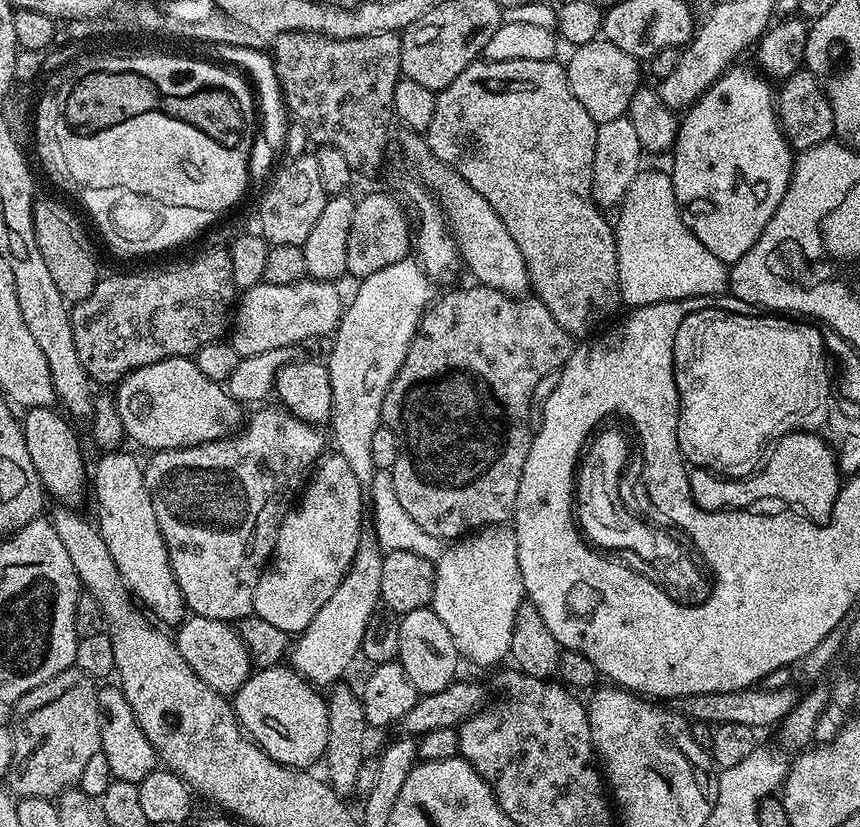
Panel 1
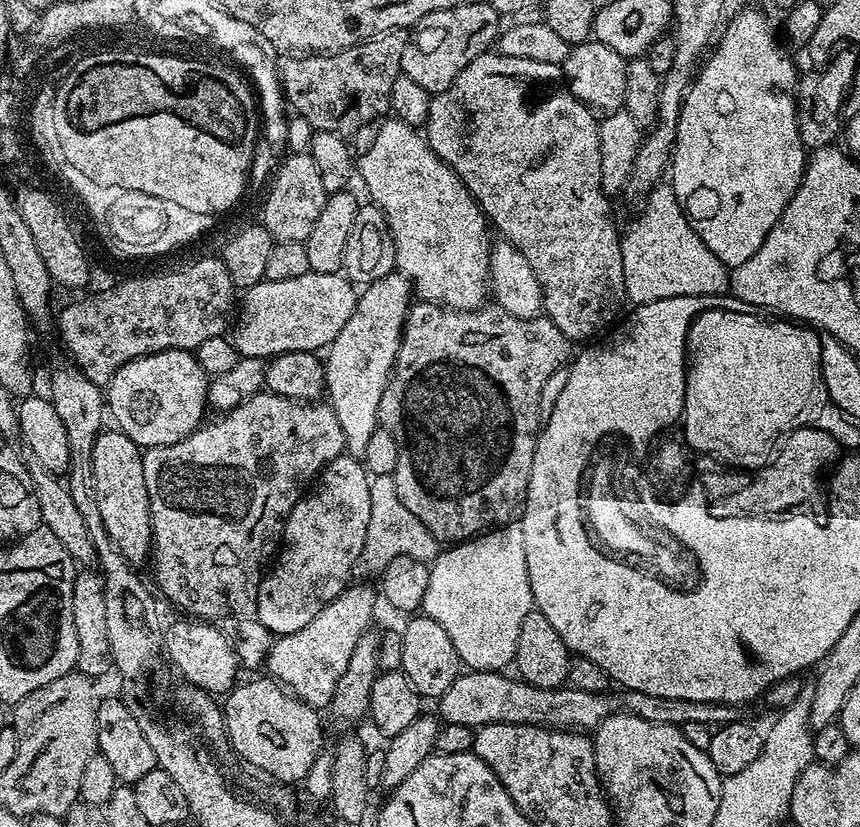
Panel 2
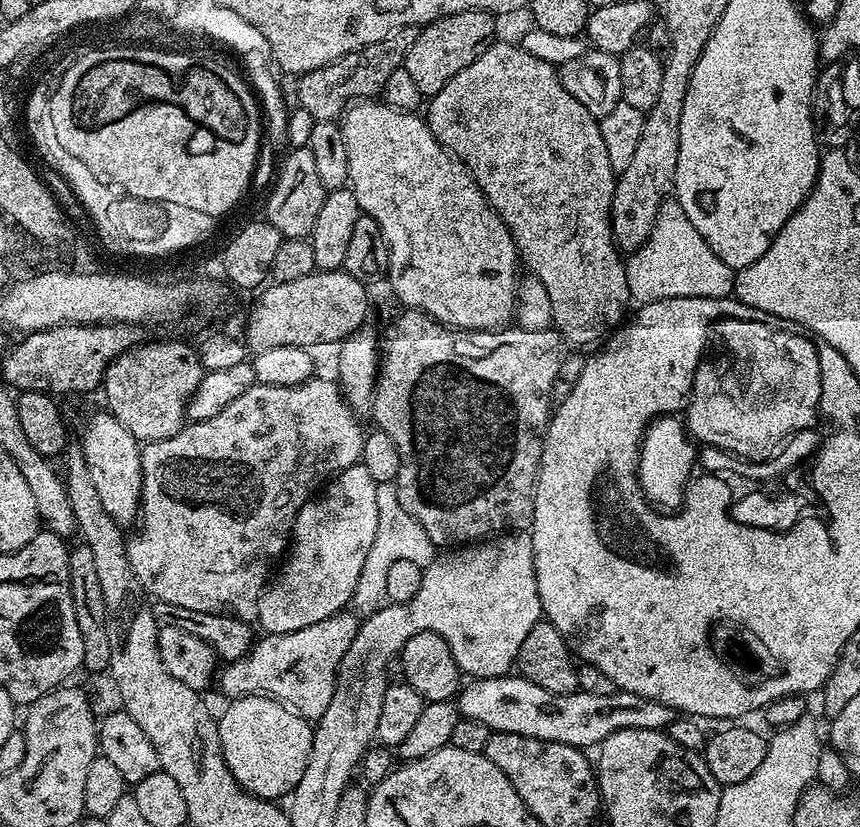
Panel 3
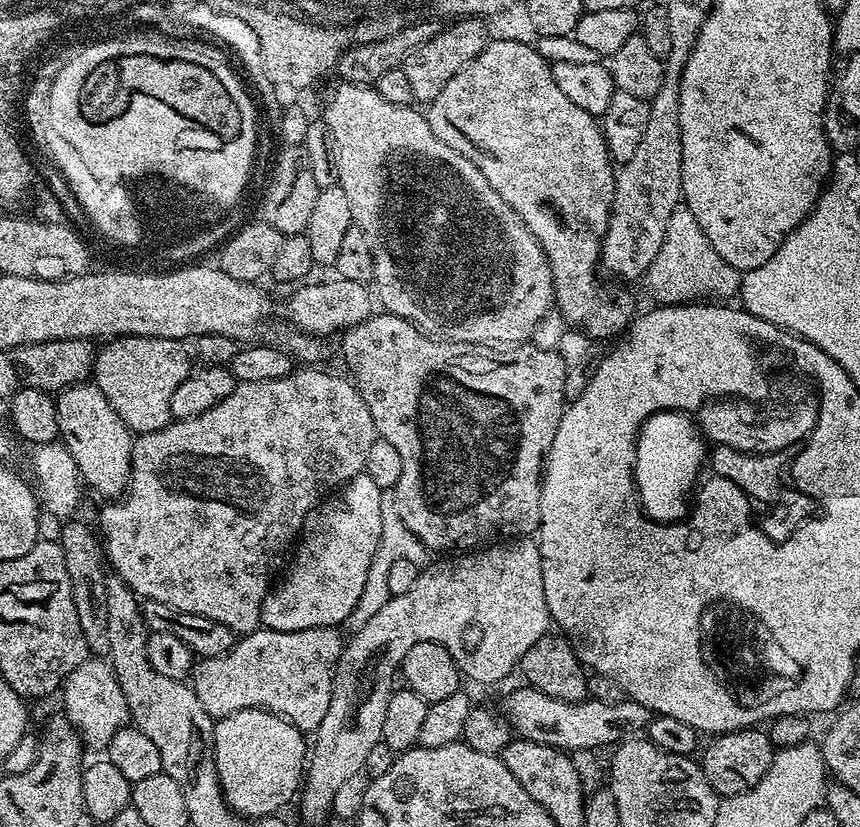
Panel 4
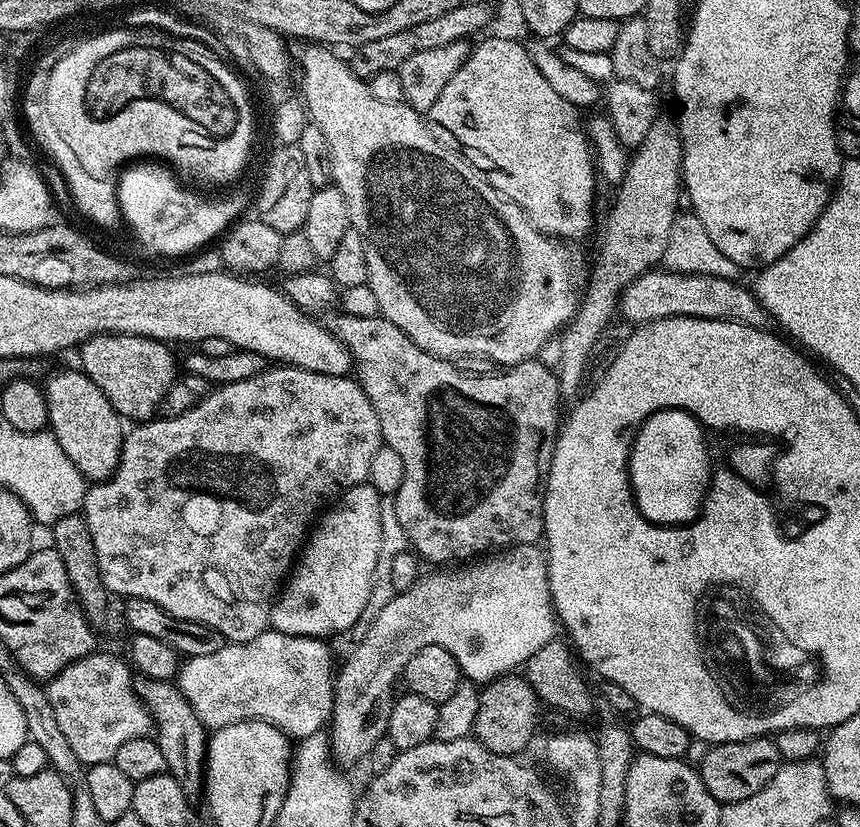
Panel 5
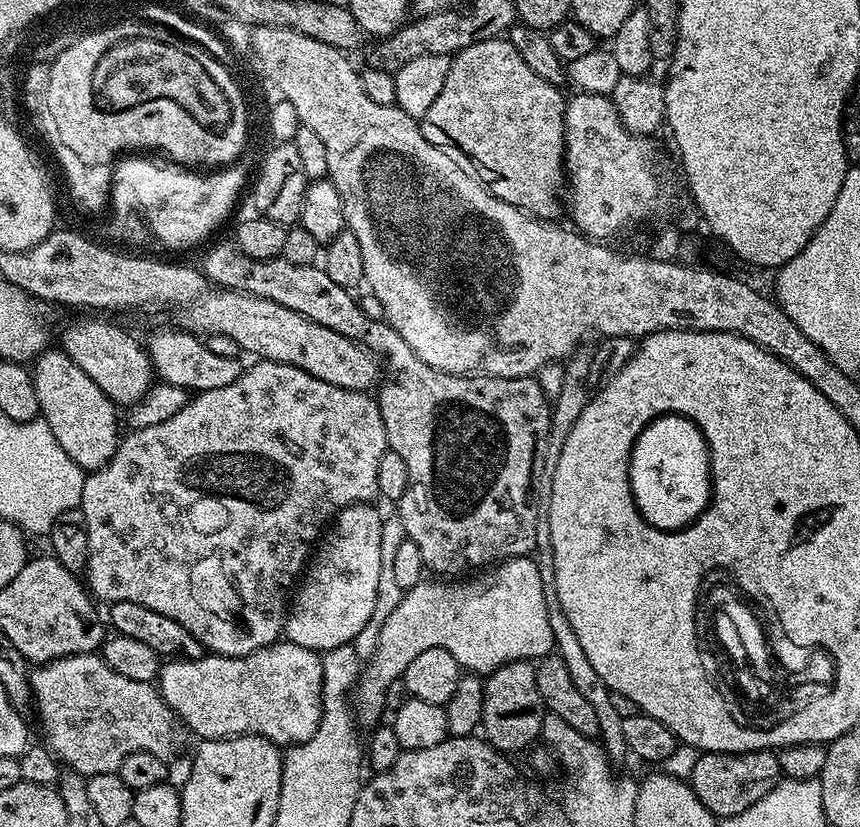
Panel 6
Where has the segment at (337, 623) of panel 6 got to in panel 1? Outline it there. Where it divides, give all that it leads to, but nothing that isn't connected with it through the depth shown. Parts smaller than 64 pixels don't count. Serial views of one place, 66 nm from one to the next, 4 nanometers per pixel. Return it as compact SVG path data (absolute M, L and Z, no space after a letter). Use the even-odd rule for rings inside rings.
M325 451L324 455L316 461L312 474L295 505L284 515L272 558L260 575L260 581L254 590L252 607L254 615L258 618L266 618L266 622L278 626L278 630L286 630L290 634L303 632L304 627L314 618L314 614L318 614L318 610L326 606L330 594L338 590L342 578L348 572L348 567L354 562L360 533L366 524L365 517L364 520L360 517L363 512L365 515L366 492L358 482L358 478L354 478L354 470L350 470L350 462L346 462L346 458L342 458L340 452Z

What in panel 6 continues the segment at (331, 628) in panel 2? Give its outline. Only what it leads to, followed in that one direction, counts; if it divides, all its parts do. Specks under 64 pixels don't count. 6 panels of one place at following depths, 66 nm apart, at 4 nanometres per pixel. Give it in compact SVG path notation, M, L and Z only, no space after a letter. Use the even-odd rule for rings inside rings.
M277 642L254 650L245 656L217 656L215 654L205 654L196 660L186 660L183 658L172 658L161 663L158 673L158 691L160 697L165 700L169 708L178 717L179 723L184 724L200 740L222 740L229 736L261 736L277 746L295 746L305 744L310 738L314 738L314 730L318 730L318 722L322 718L322 662L321 653L314 650L306 650L306 646L289 644L287 642Z

